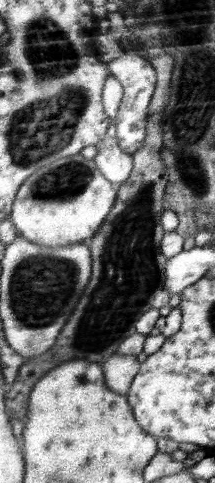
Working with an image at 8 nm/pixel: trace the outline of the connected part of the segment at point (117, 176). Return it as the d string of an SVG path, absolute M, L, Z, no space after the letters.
M107 136L95 145L97 153L93 158L94 162L101 169L101 173L120 188L133 169L133 155L124 152L116 138Z

